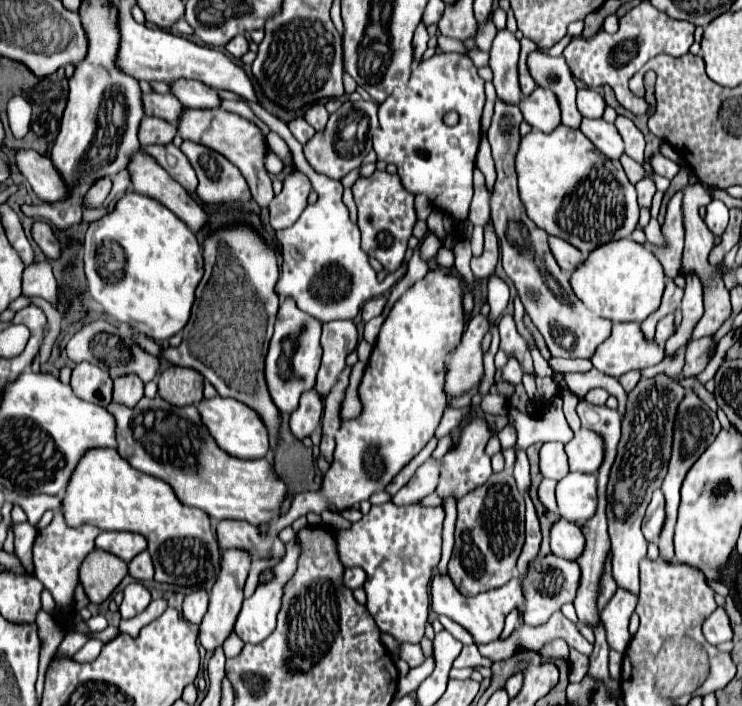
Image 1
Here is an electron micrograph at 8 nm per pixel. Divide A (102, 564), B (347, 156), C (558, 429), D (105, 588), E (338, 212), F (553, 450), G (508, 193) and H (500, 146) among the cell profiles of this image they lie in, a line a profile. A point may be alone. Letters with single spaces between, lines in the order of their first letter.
A D
B
C
E
F
G H

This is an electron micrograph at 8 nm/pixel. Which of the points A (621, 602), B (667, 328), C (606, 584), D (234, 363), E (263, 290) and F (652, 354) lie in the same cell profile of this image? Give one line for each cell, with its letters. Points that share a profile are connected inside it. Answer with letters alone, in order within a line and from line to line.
A
B
C
D E
F

